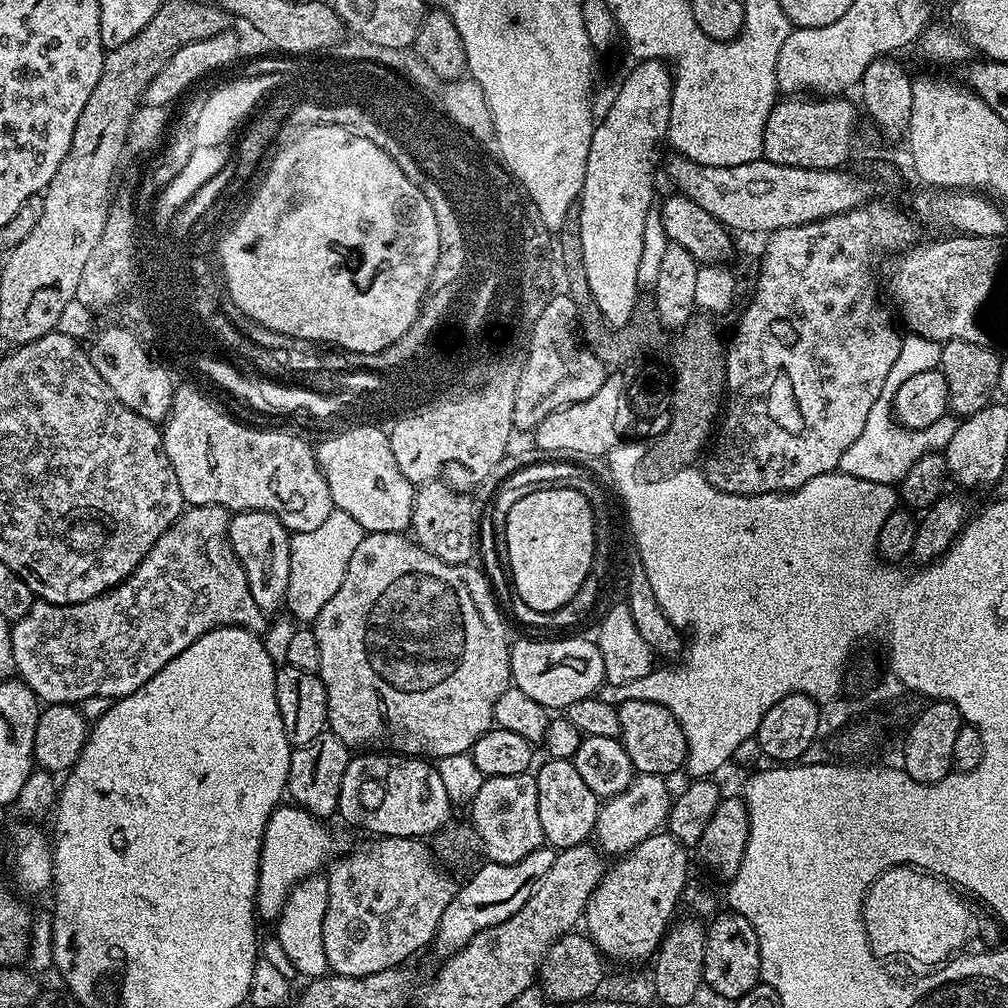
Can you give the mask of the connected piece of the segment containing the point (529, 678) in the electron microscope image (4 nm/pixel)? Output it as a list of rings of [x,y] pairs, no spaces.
[[[572,636],[569,640],[513,639],[510,670],[514,687],[549,710],[567,710],[574,702],[597,695],[605,683],[600,647],[595,639],[583,640],[580,636]]]

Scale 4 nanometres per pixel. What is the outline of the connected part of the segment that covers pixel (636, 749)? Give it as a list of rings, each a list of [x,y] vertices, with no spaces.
[[[633,698],[622,702],[618,706],[618,722],[620,723],[619,741],[624,745],[626,754],[630,754],[630,762],[633,769],[641,776],[671,777],[671,772],[676,772],[685,767],[688,759],[688,747],[686,746],[686,734],[666,710],[666,706],[659,699],[654,702],[642,702],[639,698]]]

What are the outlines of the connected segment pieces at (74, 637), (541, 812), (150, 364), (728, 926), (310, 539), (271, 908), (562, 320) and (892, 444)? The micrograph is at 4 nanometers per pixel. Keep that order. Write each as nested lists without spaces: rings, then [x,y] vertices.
[[[197,504],[185,507],[180,517],[160,535],[158,542],[154,542],[154,546],[148,551],[146,558],[142,558],[139,566],[121,584],[114,586],[109,592],[103,592],[100,596],[77,604],[51,604],[45,600],[37,599],[36,603],[30,606],[27,614],[11,625],[13,662],[19,679],[28,684],[37,700],[45,705],[79,705],[80,700],[92,700],[95,696],[119,698],[129,696],[131,692],[138,690],[138,686],[150,682],[150,678],[154,678],[154,674],[158,674],[158,670],[162,670],[162,666],[166,666],[166,662],[178,658],[178,654],[182,654],[182,650],[186,650],[191,644],[198,642],[198,638],[202,638],[202,634],[206,634],[210,630],[215,628],[245,628],[257,634],[263,633],[266,628],[266,614],[259,608],[258,603],[254,602],[250,586],[247,585],[246,574],[232,549],[231,540],[228,537],[229,519],[229,509],[219,508],[217,504]]]
[[[551,758],[545,761],[545,764],[540,769],[537,767],[534,772],[538,786],[538,818],[542,822],[542,834],[545,841],[557,850],[589,843],[596,830],[596,819],[602,803],[601,797],[596,796],[594,790],[590,790],[590,786],[586,786],[586,781],[578,775],[578,770],[572,761]]]
[[[113,326],[100,329],[91,341],[93,344],[92,348],[90,344],[90,355],[94,370],[102,374],[102,382],[106,382],[114,398],[118,398],[122,406],[134,410],[134,414],[142,414],[142,418],[153,422],[167,420],[172,409],[172,396],[177,390],[177,385],[172,384],[173,373],[156,368],[157,363],[149,345],[133,339],[128,330]]]
[[[731,910],[717,911],[711,920],[706,928],[703,983],[735,1002],[761,983],[758,934],[742,914]]]
[[[333,510],[330,518],[326,518],[326,522],[321,522],[314,530],[291,533],[286,608],[297,621],[315,621],[322,606],[326,606],[326,602],[338,594],[338,586],[342,586],[342,578],[346,578],[346,566],[350,566],[350,558],[354,550],[358,550],[358,542],[362,542],[364,535],[364,528],[358,526],[350,514],[339,510]]]
[[[277,806],[268,819],[264,831],[265,837],[276,836],[276,841],[266,838],[260,851],[260,873],[256,887],[256,907],[259,915],[275,921],[280,911],[284,909],[286,898],[292,893],[292,887],[298,882],[315,877],[320,867],[333,859],[336,844],[332,841],[332,832],[325,821],[319,816],[311,816],[304,808],[295,806]]]
[[[569,300],[552,301],[551,307],[536,328],[532,344],[532,357],[528,371],[522,373],[514,394],[513,429],[531,433],[550,414],[571,404],[586,402],[586,398],[598,394],[602,382],[610,375],[609,369],[582,339],[581,328],[575,325],[575,312]]]
[[[908,334],[900,341],[898,358],[894,358],[894,366],[890,366],[890,374],[886,374],[886,386],[882,386],[882,394],[870,406],[870,414],[866,414],[866,426],[862,426],[862,434],[854,438],[854,446],[846,450],[840,459],[839,471],[850,474],[854,478],[866,478],[870,482],[899,485],[900,479],[928,452],[939,452],[950,442],[958,420],[955,415],[944,416],[925,428],[905,428],[892,411],[892,400],[896,396],[898,386],[906,382],[914,374],[922,374],[922,370],[940,367],[942,355],[941,341],[931,340],[925,336]]]

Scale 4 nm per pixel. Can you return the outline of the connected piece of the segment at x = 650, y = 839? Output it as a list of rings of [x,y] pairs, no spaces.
[[[667,830],[655,832],[653,836],[648,836],[638,846],[634,846],[628,852],[623,853],[615,861],[616,864],[605,871],[603,878],[598,882],[598,886],[592,892],[592,897],[584,907],[582,917],[583,927],[586,935],[600,955],[612,960],[644,960],[653,955],[660,945],[661,940],[673,923],[676,915],[676,903],[680,900],[680,895],[684,892],[684,883],[688,880],[688,856],[684,845],[680,844],[669,834]]]

